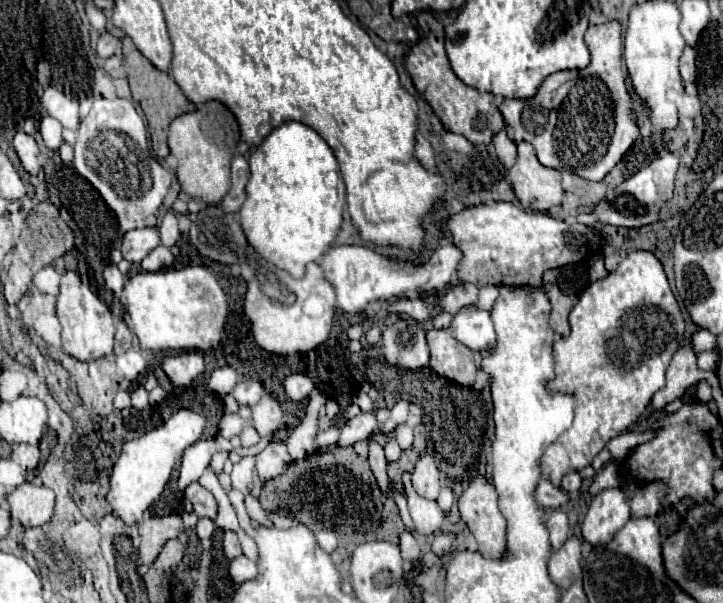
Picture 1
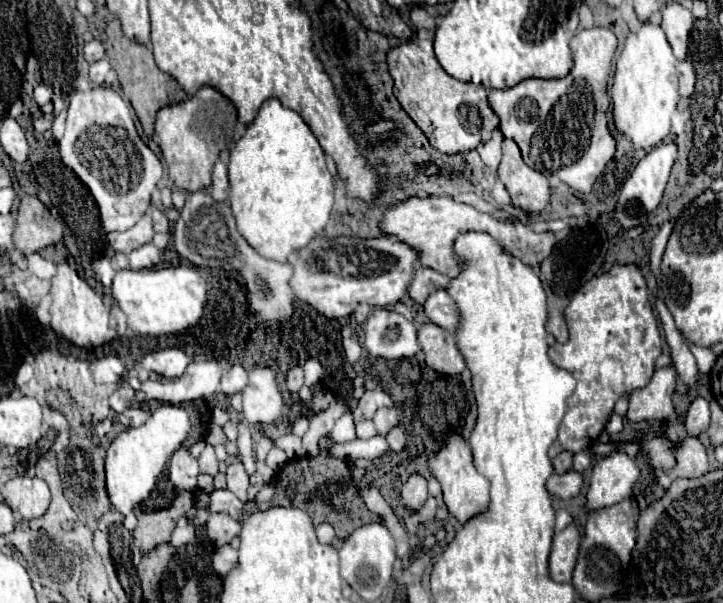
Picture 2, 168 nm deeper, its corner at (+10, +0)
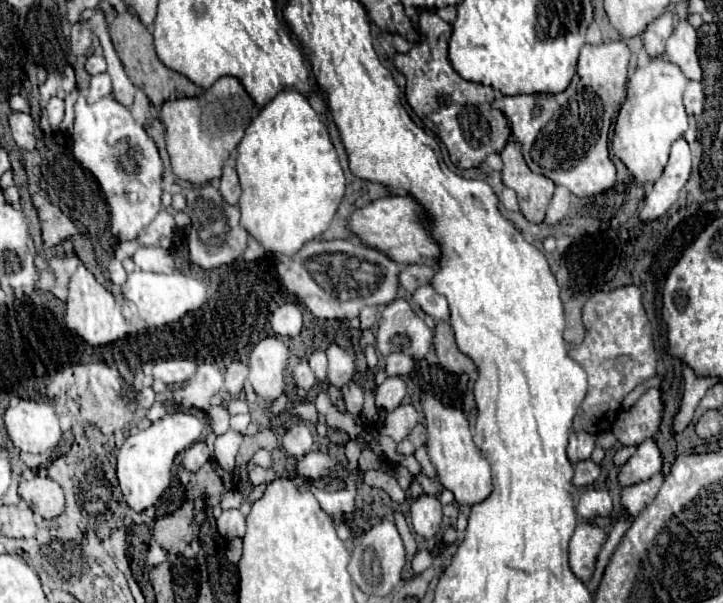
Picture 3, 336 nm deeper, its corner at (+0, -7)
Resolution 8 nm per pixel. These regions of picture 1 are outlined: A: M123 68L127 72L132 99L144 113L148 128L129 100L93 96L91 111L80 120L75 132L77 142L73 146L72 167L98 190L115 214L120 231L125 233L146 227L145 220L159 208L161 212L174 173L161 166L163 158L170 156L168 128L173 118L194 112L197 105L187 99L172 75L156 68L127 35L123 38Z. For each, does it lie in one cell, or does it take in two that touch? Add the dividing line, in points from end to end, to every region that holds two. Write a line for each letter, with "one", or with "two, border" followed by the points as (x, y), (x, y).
A: two, border (148, 128), (147, 134), (150, 148), (161, 160)

